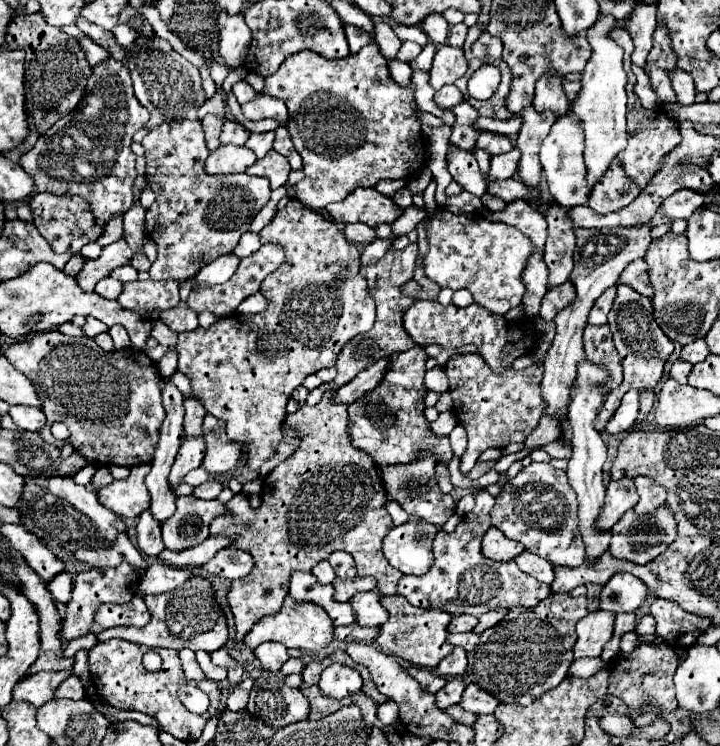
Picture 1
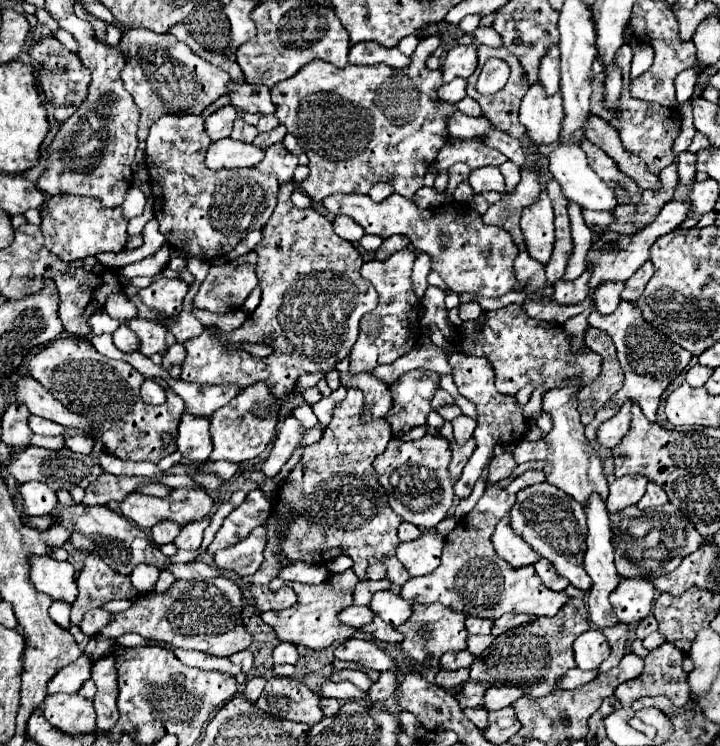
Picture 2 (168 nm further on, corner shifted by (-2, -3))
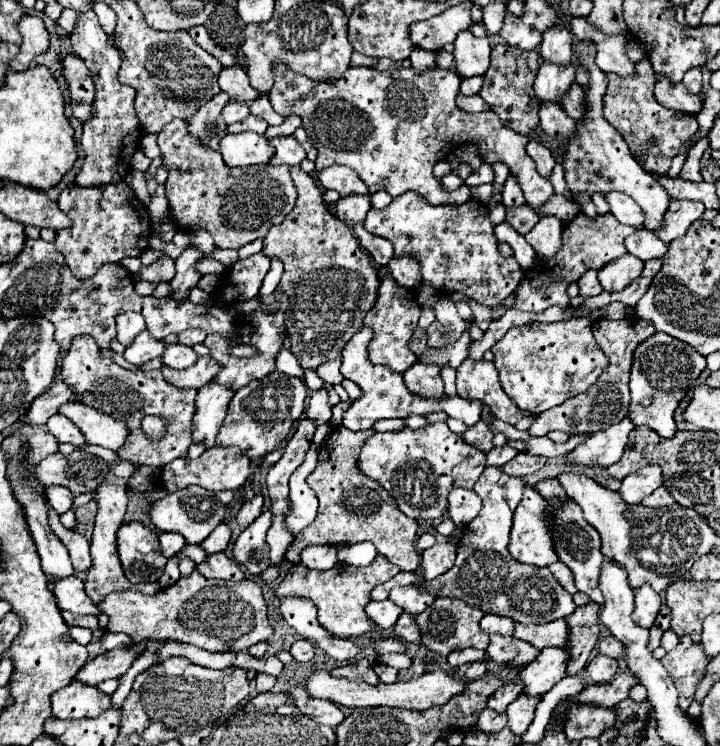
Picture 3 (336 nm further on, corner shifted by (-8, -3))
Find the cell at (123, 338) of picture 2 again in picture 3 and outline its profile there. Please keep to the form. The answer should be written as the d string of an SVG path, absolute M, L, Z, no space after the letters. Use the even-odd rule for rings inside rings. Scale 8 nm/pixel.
M141 332L137 336L137 340L133 340L133 344L125 350L125 360L135 364L135 366L141 366L153 358L161 358L163 356L163 350L165 350L165 342L159 342L155 340L153 336L149 336L149 332Z

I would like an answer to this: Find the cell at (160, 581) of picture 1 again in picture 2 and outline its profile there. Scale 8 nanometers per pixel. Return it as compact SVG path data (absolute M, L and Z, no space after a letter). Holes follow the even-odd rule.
M201 560L189 562L189 564L171 564L165 570L171 572L177 580L205 580L205 578L213 578L219 574L217 568L211 568Z

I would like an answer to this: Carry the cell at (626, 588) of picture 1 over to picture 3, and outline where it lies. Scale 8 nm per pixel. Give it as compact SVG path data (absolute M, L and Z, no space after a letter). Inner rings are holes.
M641 586L635 590L635 610L633 610L633 620L643 626L651 628L657 614L661 608L661 596L651 588L651 586Z

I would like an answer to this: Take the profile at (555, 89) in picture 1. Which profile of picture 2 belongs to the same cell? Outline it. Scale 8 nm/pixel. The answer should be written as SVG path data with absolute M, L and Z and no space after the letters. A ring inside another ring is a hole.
M551 46L547 50L547 56L543 56L541 66L539 66L539 82L541 82L541 86L543 86L543 90L545 90L547 96L553 96L553 94L557 94L561 90L559 64L561 64L559 48Z

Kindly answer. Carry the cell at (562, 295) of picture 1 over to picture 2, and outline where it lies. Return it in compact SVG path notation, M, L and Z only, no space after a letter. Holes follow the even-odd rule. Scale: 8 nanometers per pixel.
M583 272L577 280L559 280L553 284L553 300L557 304L579 304L587 298L587 282L591 272Z

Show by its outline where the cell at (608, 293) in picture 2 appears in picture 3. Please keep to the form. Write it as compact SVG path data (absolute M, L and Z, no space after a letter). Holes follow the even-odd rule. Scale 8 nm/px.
M631 254L619 256L617 260L611 260L605 264L605 268L599 270L599 282L603 290L607 292L619 292L629 282L633 282L643 270L643 262Z

